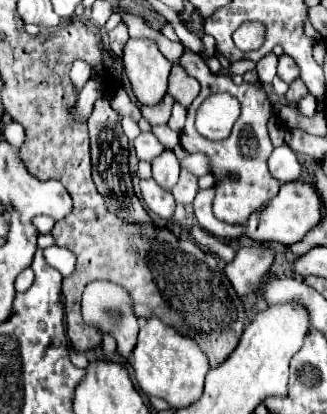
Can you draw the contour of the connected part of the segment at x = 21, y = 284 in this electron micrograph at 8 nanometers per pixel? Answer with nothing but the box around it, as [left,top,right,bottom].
[16,268,34,292]

